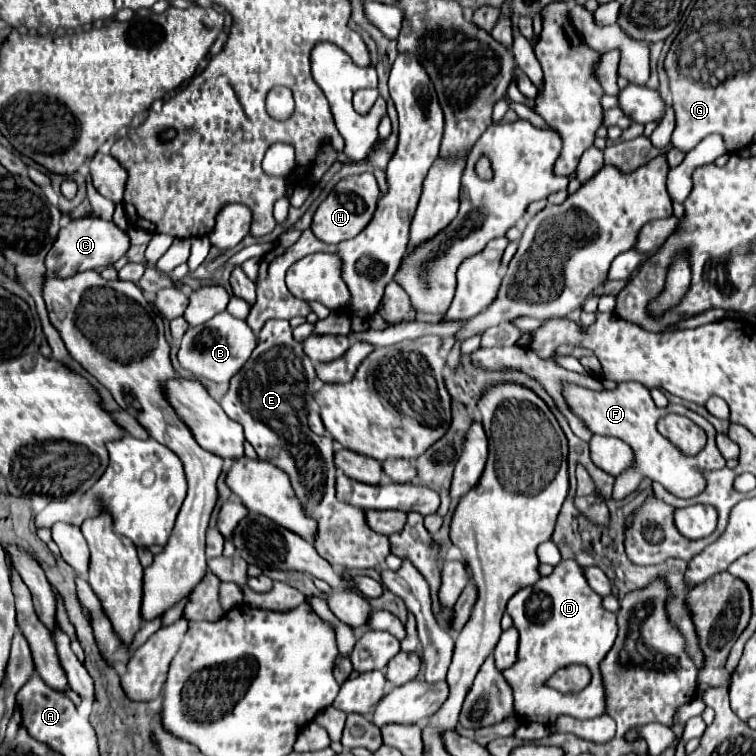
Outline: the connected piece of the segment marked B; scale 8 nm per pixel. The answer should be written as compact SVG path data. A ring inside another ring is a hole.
M221 312L203 326L193 326L185 332L181 348L177 352L177 360L181 368L191 372L193 376L227 384L233 378L233 374L241 370L241 366L247 362L255 346L257 346L257 336L249 328L249 324L245 320L233 318L229 312Z

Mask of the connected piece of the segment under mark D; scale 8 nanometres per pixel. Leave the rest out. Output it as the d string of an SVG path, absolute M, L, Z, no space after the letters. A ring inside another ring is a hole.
M561 560L553 572L539 578L537 584L527 586L511 598L507 612L513 618L515 628L519 628L519 648L517 662L503 670L503 678L511 682L515 714L527 722L553 724L559 714L569 714L573 718L597 718L607 712L607 696L603 690L603 678L599 664L611 650L617 636L615 614L601 606L601 596L595 594L577 562ZM567 664L587 664L593 678L591 684L579 694L561 694L553 688L543 686L559 668Z

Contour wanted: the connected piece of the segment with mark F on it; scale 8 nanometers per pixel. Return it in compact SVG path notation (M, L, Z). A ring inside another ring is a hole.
M621 382L613 390L601 390L601 392L593 392L593 390L569 384L567 386L567 402L569 402L571 410L585 420L585 424L589 426L589 430L593 434L615 436L615 438L627 442L635 454L635 466L633 466L635 470L623 470L619 476L615 476L615 484L613 484L613 498L615 500L623 500L629 494L633 494L643 480L659 482L671 494L681 496L681 498L691 498L691 496L697 496L705 490L707 470L725 468L725 458L719 454L719 450L715 446L715 428L703 416L687 410L685 406L669 404L667 408L657 408L651 394L649 394L649 388L639 386L639 382ZM667 414L687 416L697 426L701 426L705 430L707 446L703 448L703 452L699 452L697 456L683 456L669 440L665 440L657 432L657 428L655 428L657 420L667 416Z

